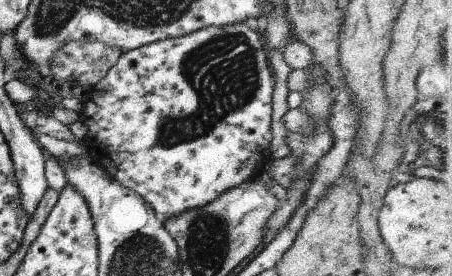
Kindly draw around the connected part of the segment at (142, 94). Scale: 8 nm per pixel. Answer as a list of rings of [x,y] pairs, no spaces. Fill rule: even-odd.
[[[244,21],[225,24],[221,27],[204,27],[181,37],[164,39],[121,52],[116,62],[94,86],[91,86],[91,91],[82,100],[83,111],[78,116],[78,120],[86,126],[86,134],[82,140],[85,142],[88,156],[94,164],[101,166],[110,178],[139,194],[162,222],[175,217],[178,213],[208,204],[221,192],[258,175],[272,160],[270,156],[273,149],[270,135],[270,113],[272,112],[270,95],[274,78],[266,65],[267,58],[267,49],[260,41],[259,34],[248,28]]]

